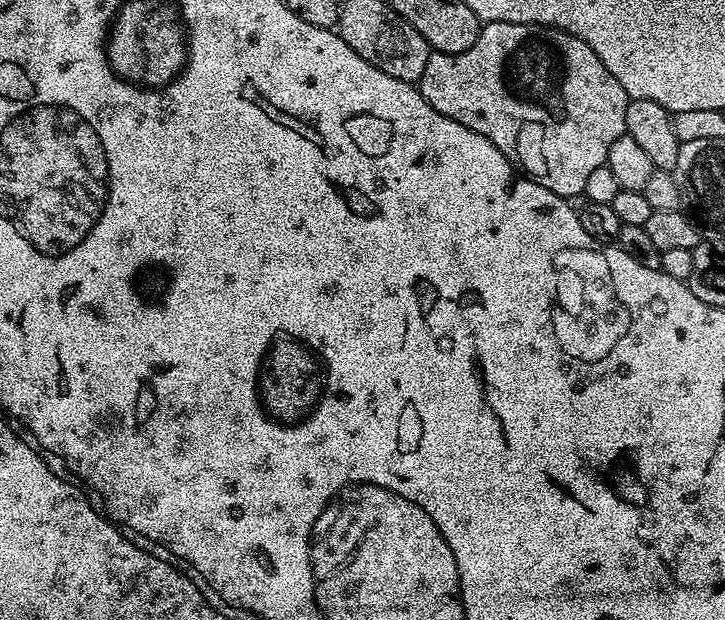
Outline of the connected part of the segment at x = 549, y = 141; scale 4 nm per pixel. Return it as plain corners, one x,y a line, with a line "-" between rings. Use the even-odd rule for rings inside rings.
487,21
481,27
478,38
474,46
470,46
470,50
462,50
462,54
429,51
426,70
422,70
422,78
418,82
418,87
426,98
426,102
430,102
430,106
434,106
438,114
446,114
446,118
454,118
454,122
462,122
462,126
474,130
474,134
482,134
482,138
490,138
490,142
494,142
494,146
498,146
498,150
502,150
506,159
518,166
519,171
525,177
535,180
546,190
565,198
579,197
583,193
590,173
598,170
598,166
608,163
610,146
614,146
614,142
618,142
618,138
625,135
626,106
629,101
626,90
622,90
618,78
614,78
614,74
610,74
610,70
602,66
602,58
598,58
598,54
594,54
594,50
590,50
590,46
582,42
582,38
564,32
560,28
549,28
542,24

